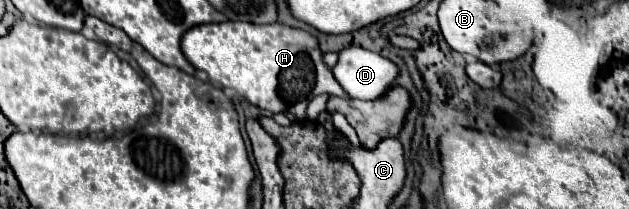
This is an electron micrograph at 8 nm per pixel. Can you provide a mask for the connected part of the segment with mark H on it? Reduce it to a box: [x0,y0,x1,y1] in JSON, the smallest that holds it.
[182,22,344,120]

